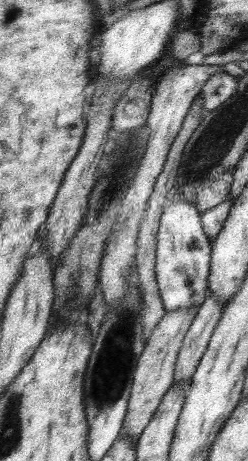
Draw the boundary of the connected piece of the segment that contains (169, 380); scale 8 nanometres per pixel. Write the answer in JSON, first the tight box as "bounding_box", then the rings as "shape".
{"bounding_box":[121,306,197,445],"shape":[[[194,306],[167,311],[152,330],[150,337],[147,337],[144,353],[141,354],[137,363],[137,370],[133,375],[128,414],[125,416],[121,433],[128,436],[134,445],[154,419],[166,393],[175,381],[177,359],[180,357],[181,346],[184,345],[185,335],[188,333],[196,315],[197,309]]]}

